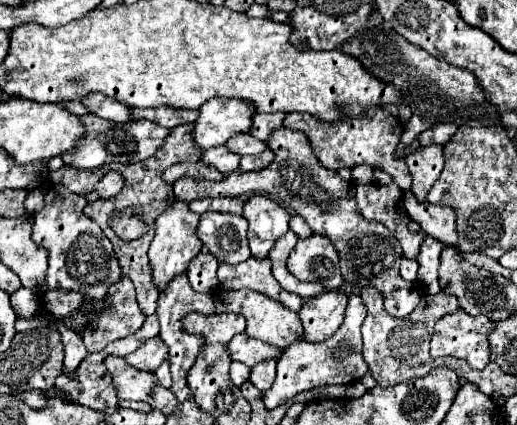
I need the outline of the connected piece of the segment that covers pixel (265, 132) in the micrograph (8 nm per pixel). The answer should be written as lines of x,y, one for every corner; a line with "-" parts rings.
277,112
277,114
253,114
249,134
251,134
253,138
257,138
257,140
267,142
267,138
269,138
277,128
281,128
283,118
285,118
283,112

